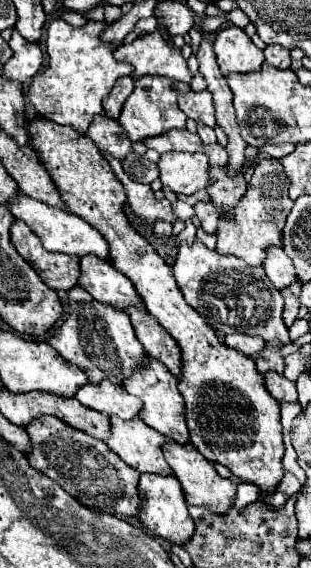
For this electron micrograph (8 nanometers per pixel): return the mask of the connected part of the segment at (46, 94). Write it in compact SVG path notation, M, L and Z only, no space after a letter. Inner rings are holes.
M56 18L48 26L46 52L48 66L42 74L36 74L26 96L36 108L36 112L48 120L54 120L62 126L74 128L78 134L86 134L94 116L104 116L102 100L110 94L116 78L130 76L132 66L126 62L116 62L112 52L116 46L104 44L98 40L106 22L86 22L82 28L74 28L62 18Z

